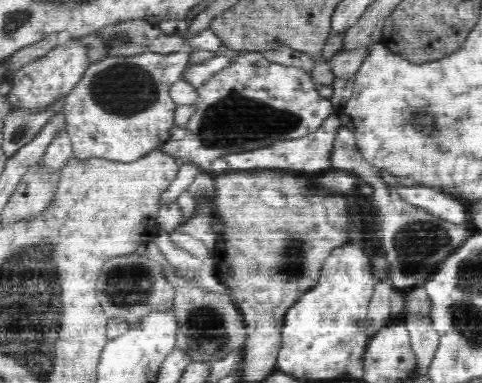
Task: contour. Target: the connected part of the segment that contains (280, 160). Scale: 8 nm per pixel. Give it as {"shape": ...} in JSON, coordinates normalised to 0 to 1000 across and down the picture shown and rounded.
{"shape":[[[691,300],[676,311],[654,342],[637,347],[616,363],[583,363],[571,373],[550,384],[515,394],[512,399],[483,402],[465,413],[477,426],[479,441],[490,444],[527,444],[541,441],[604,441],[606,446],[624,446],[627,452],[645,452],[645,446],[683,444],[683,399],[687,399],[687,379],[695,363],[695,347],[714,313],[701,300]]]}

